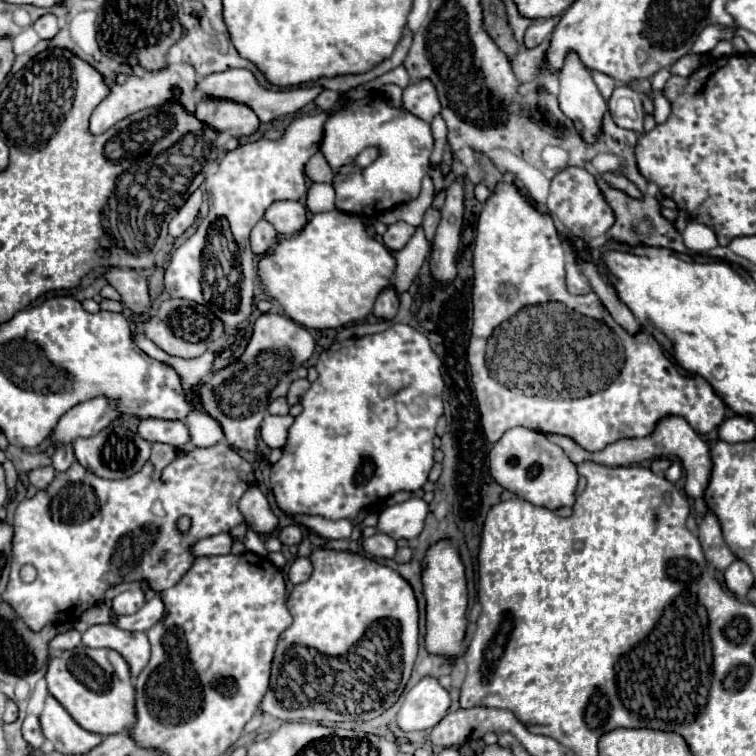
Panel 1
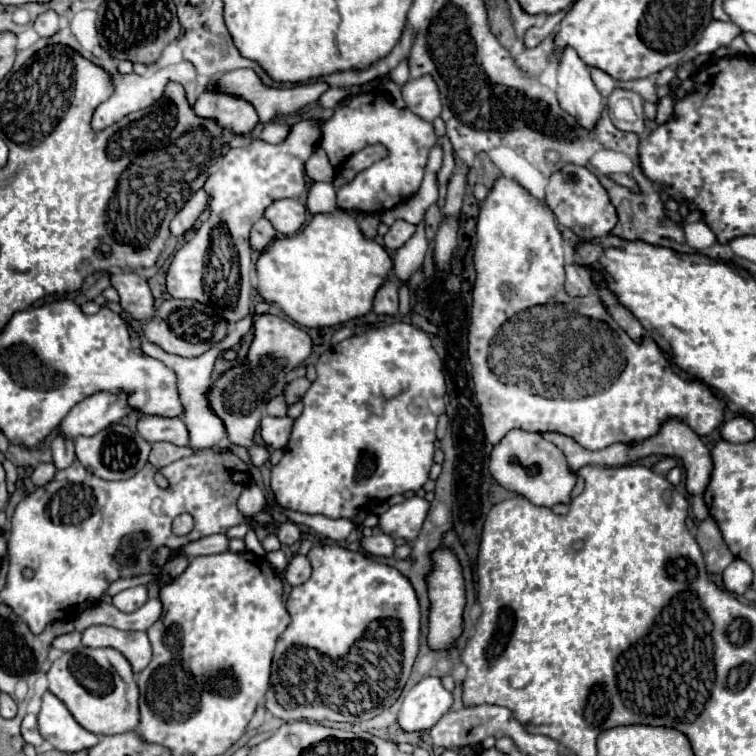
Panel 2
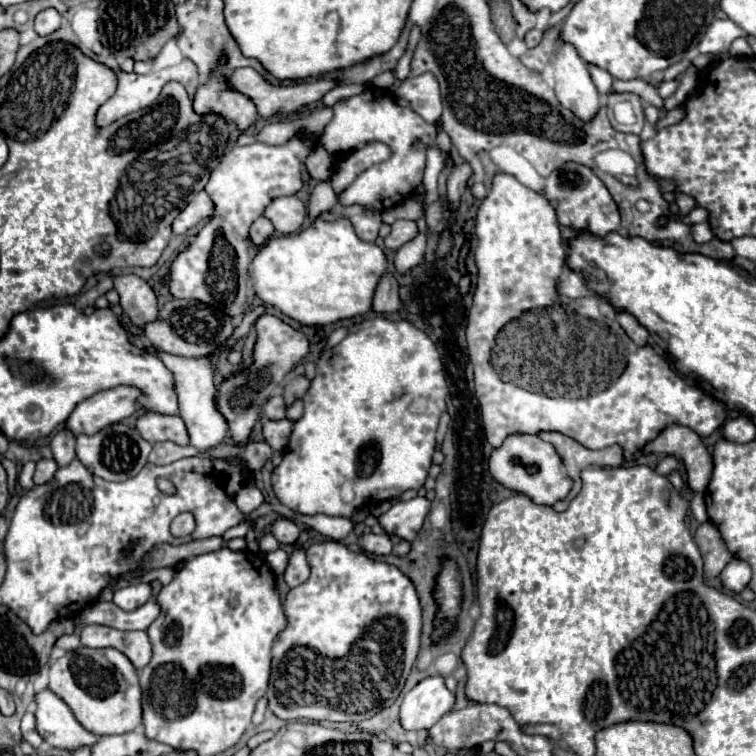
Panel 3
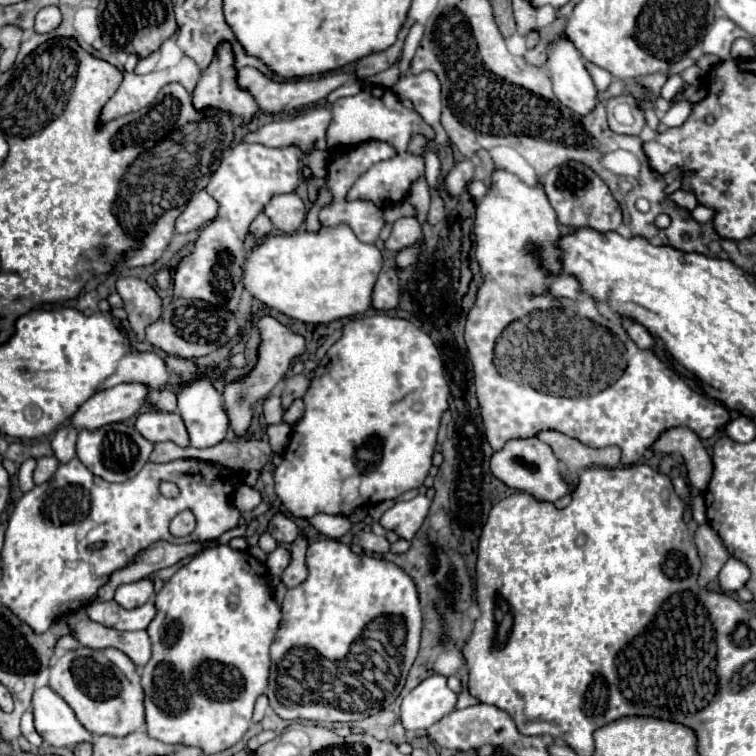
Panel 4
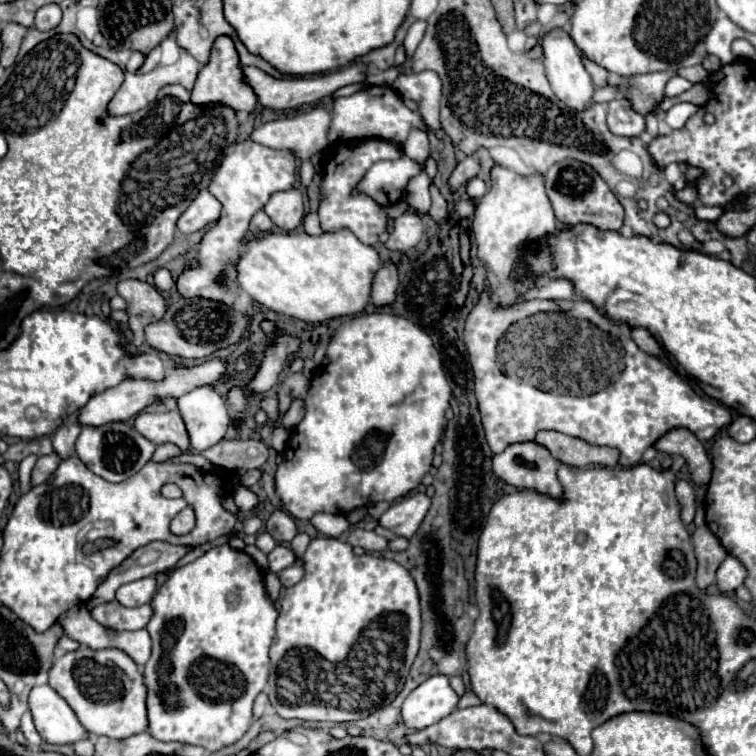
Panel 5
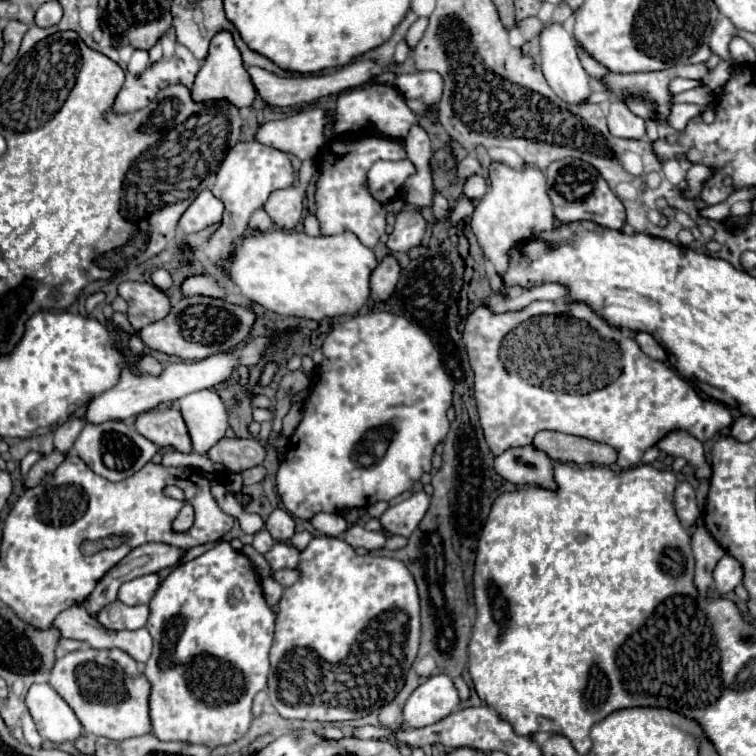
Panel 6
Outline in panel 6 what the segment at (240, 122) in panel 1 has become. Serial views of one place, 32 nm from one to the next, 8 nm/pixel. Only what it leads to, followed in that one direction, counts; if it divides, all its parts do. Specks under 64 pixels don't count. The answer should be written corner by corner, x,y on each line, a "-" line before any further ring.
228,30
218,32
212,42
210,42
210,50
208,56
202,64
202,68
196,74
196,82
192,86
192,98
196,102
204,102
204,100
228,100
232,102
236,108
244,108
250,106
254,102
254,84
248,76
248,70
242,62
240,50
234,44
234,38

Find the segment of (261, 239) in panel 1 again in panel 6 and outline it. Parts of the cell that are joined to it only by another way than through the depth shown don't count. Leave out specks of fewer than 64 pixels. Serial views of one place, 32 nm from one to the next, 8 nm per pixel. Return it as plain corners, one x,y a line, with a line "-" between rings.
258,208
252,216
250,216
250,224
248,224
252,230
256,230
256,232
266,232
266,230
270,230
272,228
272,220
270,220
270,216
266,214
266,210
264,208

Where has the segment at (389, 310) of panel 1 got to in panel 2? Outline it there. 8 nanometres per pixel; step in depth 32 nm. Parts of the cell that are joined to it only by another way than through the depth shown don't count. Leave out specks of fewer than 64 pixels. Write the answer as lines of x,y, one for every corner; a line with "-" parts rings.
388,278
376,292
374,298
374,312
392,316
398,312
398,282
394,278

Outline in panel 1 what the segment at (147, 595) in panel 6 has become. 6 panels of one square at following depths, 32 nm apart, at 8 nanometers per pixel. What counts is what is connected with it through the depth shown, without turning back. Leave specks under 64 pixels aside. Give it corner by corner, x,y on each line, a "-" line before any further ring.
132,588
132,590
126,590
126,592
118,594
116,598
112,598
112,608
118,614
132,614
138,608
142,608
144,602
146,602
144,590
142,588

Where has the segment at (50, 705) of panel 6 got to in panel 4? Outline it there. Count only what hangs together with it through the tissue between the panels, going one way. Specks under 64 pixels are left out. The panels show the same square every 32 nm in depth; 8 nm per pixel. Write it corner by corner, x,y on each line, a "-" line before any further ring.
48,686
34,690
32,694
34,724
44,742
52,746
76,746
78,742
90,742
92,734
78,722
72,708

